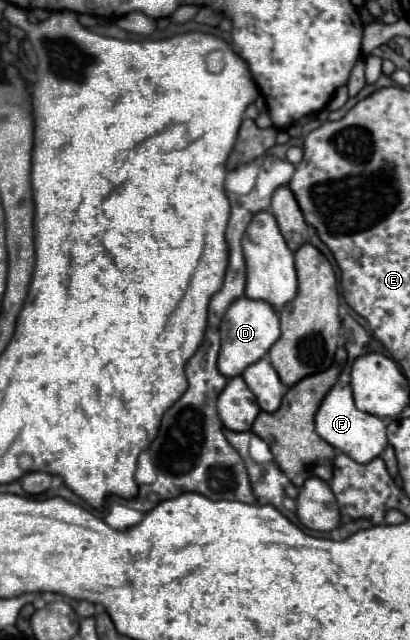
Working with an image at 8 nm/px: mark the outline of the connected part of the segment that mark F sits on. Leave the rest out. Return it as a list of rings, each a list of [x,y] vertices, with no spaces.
[[[336,382],[330,388],[330,392],[326,394],[326,398],[322,400],[322,404],[316,412],[316,432],[338,452],[348,454],[350,458],[354,458],[360,464],[370,462],[372,458],[380,456],[388,444],[386,442],[386,424],[378,416],[360,412],[352,400],[352,388],[342,382]]]

